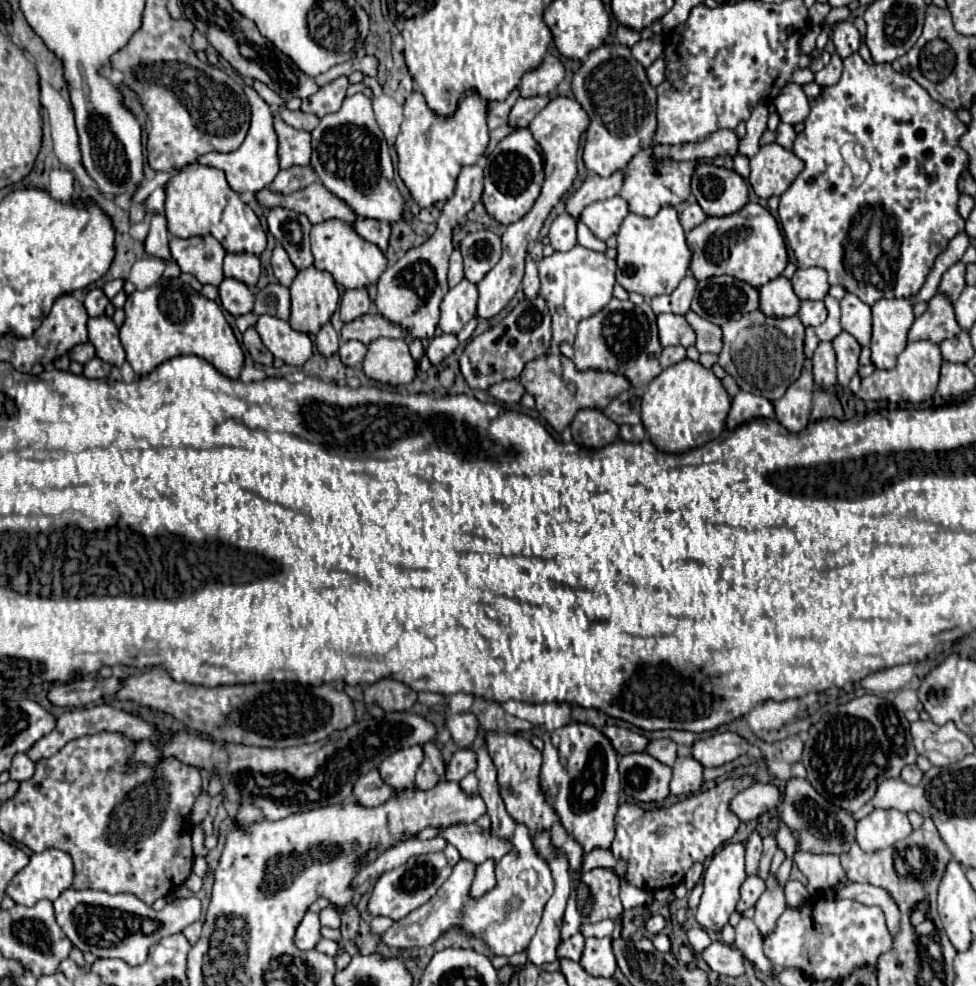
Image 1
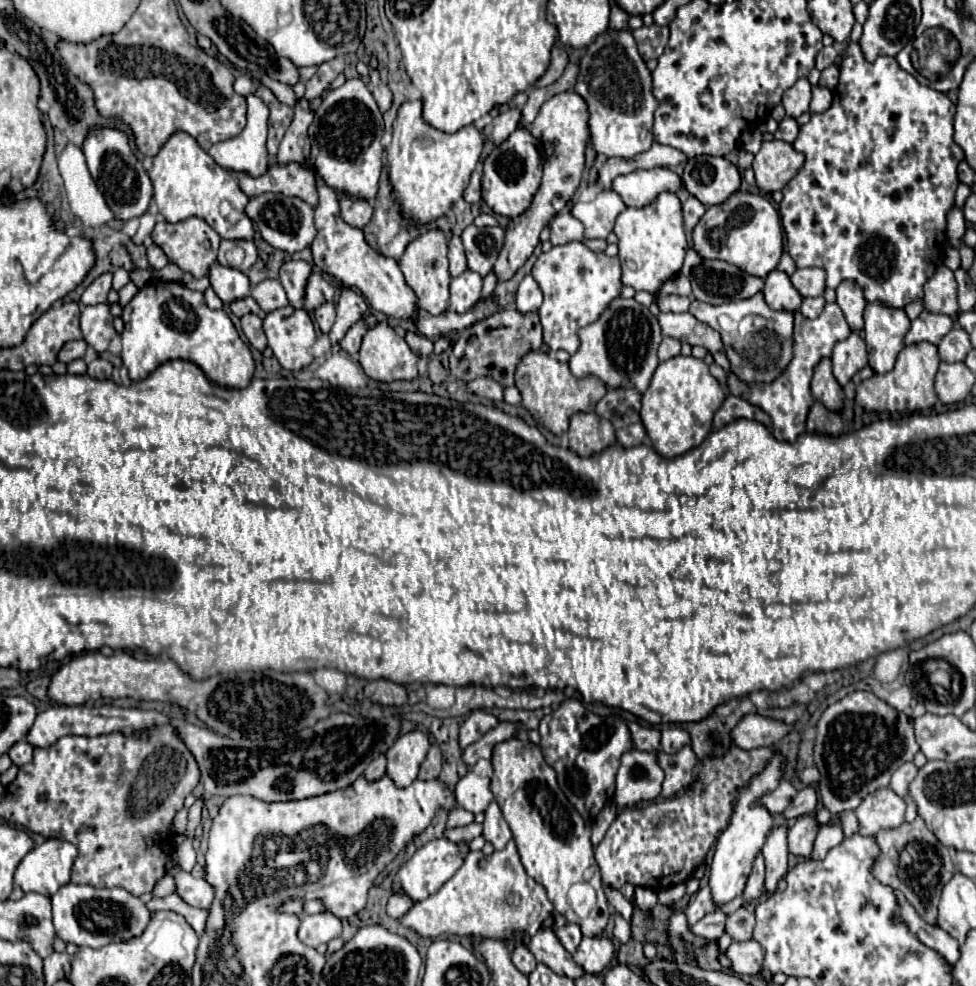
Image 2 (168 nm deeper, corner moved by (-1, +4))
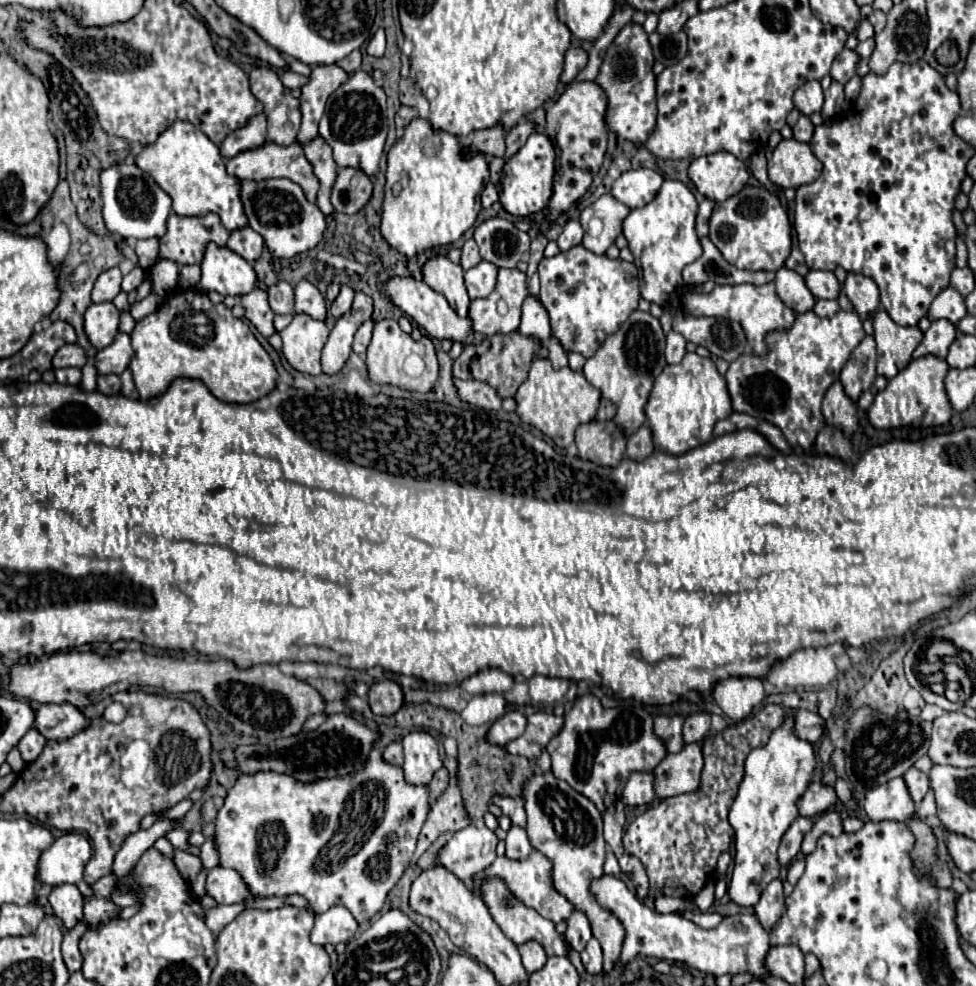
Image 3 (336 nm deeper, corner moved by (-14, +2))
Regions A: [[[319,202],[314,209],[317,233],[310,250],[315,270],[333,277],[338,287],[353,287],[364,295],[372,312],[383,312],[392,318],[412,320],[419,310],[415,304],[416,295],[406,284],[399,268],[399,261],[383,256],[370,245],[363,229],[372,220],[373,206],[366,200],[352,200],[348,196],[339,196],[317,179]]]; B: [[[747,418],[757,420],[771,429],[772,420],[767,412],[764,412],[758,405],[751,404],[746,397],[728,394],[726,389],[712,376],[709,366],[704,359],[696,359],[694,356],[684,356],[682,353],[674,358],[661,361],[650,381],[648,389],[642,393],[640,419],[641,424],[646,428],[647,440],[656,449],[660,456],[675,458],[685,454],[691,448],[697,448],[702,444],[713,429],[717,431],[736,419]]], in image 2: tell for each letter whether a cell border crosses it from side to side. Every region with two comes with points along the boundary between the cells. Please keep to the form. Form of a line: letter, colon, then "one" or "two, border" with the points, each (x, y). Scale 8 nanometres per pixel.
A: two, border (339, 196), (338, 202), (341, 217), (347, 223), (362, 229)
B: two, border (728, 394), (713, 414), (713, 428)

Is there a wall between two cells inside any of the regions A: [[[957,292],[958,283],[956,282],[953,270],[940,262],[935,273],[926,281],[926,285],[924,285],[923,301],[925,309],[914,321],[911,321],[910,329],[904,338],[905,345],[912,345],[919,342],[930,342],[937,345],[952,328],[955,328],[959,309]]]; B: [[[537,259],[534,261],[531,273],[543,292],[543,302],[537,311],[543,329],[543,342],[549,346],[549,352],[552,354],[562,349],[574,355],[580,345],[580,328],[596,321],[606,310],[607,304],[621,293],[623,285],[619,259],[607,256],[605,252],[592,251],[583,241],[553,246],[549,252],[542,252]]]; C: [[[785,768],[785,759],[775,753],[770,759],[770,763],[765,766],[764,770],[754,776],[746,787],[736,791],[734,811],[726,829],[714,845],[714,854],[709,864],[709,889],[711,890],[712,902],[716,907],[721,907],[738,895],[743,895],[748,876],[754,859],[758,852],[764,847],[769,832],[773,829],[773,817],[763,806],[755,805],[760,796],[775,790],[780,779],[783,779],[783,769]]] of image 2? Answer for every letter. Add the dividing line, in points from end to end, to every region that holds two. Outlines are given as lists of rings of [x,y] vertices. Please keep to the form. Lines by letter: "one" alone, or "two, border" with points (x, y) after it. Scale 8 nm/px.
A: two, border (925, 309), (937, 313), (945, 313), (955, 320)
B: one
C: one

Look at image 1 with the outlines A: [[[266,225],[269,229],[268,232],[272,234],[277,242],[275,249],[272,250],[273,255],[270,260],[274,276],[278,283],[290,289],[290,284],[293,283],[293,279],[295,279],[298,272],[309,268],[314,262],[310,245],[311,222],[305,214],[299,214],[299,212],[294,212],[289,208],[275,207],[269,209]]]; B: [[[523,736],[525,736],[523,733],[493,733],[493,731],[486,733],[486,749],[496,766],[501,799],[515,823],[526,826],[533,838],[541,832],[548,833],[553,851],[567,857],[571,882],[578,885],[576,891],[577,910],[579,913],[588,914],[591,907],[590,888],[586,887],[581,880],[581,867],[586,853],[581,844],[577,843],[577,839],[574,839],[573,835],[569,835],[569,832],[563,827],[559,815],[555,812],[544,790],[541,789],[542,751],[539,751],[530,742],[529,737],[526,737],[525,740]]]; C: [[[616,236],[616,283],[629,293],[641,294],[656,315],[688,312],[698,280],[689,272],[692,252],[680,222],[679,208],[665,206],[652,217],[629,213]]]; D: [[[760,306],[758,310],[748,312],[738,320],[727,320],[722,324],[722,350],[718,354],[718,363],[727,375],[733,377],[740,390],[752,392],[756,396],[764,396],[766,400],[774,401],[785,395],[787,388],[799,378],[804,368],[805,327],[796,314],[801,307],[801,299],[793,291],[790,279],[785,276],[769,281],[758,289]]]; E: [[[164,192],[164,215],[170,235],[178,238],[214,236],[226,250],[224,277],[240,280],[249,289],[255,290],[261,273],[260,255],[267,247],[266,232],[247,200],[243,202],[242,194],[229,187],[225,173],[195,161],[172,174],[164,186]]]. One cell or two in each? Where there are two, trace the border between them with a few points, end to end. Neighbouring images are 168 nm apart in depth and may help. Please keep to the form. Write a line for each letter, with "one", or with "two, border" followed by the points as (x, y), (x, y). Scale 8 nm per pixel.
A: two, border (277, 243), (285, 250), (288, 258), (300, 270)
B: one
C: two, border (689, 272), (669, 293), (654, 295), (648, 300)
D: two, border (758, 310), (760, 309), (766, 315), (774, 317), (795, 315)
E: two, border (226, 253), (229, 251), (233, 253), (248, 251), (259, 257)

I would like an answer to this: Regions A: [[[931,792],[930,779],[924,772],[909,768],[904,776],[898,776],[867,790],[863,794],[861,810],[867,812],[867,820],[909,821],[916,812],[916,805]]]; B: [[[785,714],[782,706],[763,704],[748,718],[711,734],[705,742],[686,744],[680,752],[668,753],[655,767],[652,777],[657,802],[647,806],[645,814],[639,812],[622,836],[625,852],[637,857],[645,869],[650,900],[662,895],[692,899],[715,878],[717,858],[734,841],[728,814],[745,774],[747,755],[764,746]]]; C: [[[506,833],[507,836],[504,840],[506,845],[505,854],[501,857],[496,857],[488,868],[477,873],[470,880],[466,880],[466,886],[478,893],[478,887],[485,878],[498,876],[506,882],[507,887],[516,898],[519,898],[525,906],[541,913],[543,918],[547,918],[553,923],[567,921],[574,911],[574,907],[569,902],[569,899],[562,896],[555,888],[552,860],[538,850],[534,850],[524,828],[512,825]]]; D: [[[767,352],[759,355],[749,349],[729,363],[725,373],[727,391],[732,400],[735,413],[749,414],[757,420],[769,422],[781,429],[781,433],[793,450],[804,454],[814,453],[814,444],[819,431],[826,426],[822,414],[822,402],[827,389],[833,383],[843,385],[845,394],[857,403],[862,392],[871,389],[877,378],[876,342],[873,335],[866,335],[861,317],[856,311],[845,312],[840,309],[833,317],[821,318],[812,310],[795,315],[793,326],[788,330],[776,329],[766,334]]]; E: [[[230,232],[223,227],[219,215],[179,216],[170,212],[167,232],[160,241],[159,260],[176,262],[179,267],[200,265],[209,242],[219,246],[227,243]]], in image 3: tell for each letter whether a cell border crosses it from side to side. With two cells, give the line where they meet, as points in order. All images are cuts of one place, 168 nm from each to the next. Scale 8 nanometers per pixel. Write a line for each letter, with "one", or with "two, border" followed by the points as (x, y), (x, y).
A: two, border (902, 776), (911, 800), (915, 805)
B: two, border (700, 743), (703, 765), (698, 786), (694, 790), (657, 800)
C: two, border (534, 850), (522, 860), (512, 860), (504, 855)
D: two, border (866, 335), (850, 352), (846, 362), (840, 369), (838, 381)
E: one

